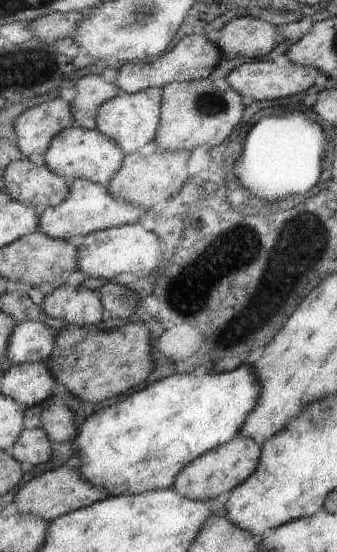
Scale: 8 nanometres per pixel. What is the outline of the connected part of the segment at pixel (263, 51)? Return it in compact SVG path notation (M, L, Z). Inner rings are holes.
M237 17L229 21L220 29L220 37L215 44L221 49L224 56L242 56L243 58L267 58L271 50L282 41L277 36L277 25L255 17Z

